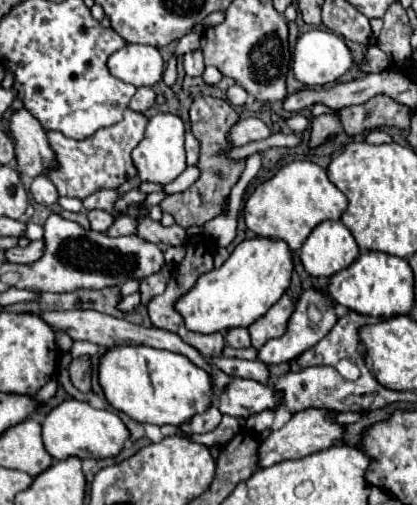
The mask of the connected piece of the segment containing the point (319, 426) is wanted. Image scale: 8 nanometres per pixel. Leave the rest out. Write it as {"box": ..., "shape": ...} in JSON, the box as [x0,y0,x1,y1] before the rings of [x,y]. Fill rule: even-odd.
{"box":[257,409,343,469],"shape":[[[305,409],[301,413],[295,413],[289,423],[285,423],[277,431],[271,431],[269,437],[259,443],[259,449],[257,449],[259,467],[265,469],[265,467],[271,467],[271,465],[281,463],[281,461],[301,459],[301,457],[307,457],[311,453],[329,449],[343,435],[343,427],[339,423],[335,423],[333,417],[335,417],[335,413],[325,413],[321,409]]]}

